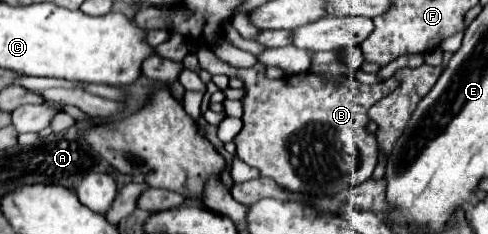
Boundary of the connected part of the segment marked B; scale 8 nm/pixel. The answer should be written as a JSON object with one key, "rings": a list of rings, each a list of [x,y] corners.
{"rings":[[[198,49],[196,57],[200,67],[210,75],[220,71],[244,81],[246,95],[240,99],[244,127],[234,143],[238,147],[238,159],[260,169],[264,177],[274,179],[288,191],[330,197],[372,177],[378,143],[368,131],[368,109],[374,101],[390,95],[398,87],[398,79],[390,77],[378,85],[364,85],[350,75],[330,73],[300,73],[270,79],[262,63],[250,69],[238,69],[220,61],[210,49]]]}

